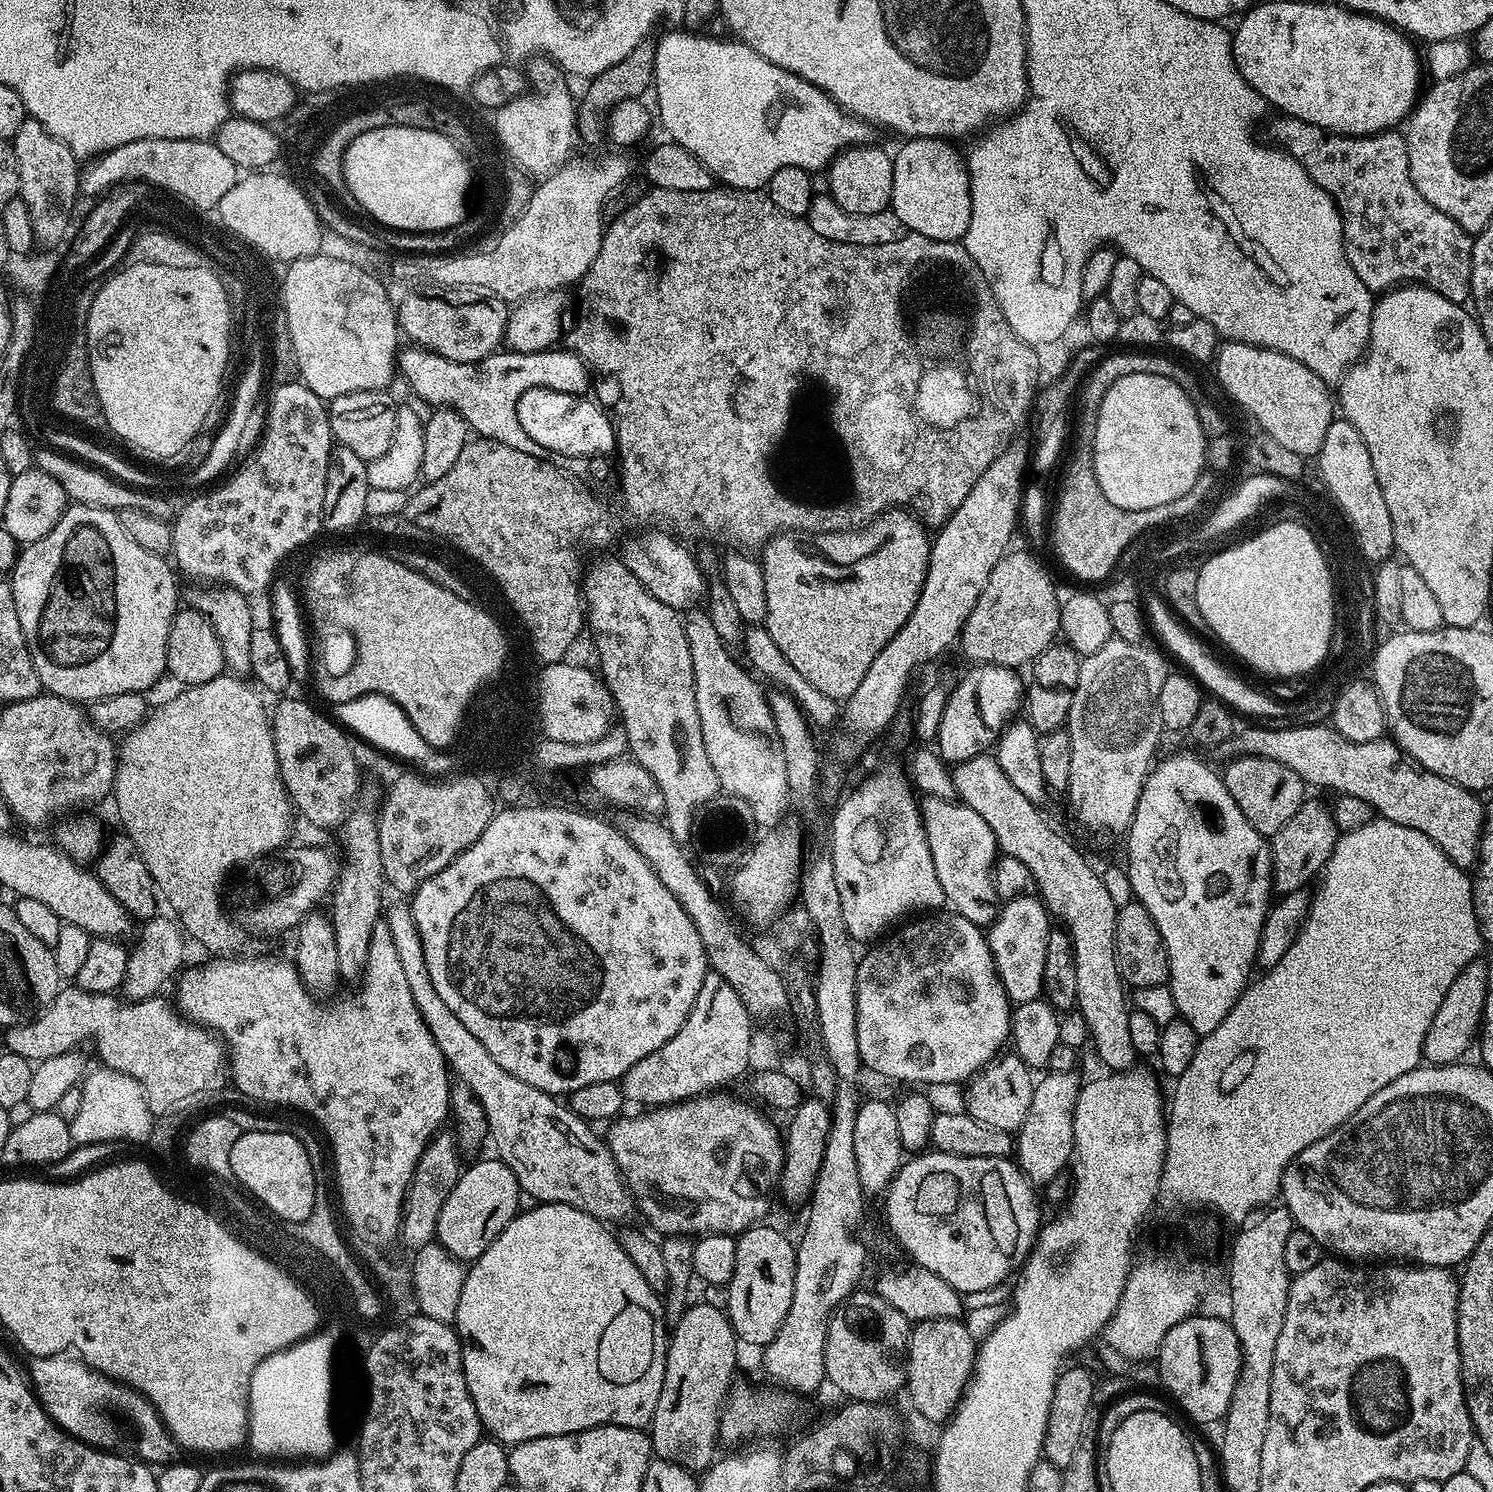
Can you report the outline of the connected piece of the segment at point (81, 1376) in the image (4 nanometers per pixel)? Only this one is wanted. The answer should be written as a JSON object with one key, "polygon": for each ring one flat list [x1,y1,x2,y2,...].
{"polygon":[[71,1354,38,1356,31,1363,26,1368,26,1376,32,1391,45,1414,69,1436,83,1444,90,1444,93,1448,112,1450,124,1436,124,1428,120,1424,132,1419,136,1420,135,1455,143,1463,149,1466,167,1466,181,1459,180,1443,168,1433,167,1426,152,1403,127,1384,94,1371,89,1364]]}

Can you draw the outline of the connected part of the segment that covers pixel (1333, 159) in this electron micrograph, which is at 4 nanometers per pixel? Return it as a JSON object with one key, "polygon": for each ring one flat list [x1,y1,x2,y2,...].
{"polygon":[[1280,114,1275,118,1277,120,1272,124,1271,143,1283,148,1285,152,1289,152,1300,163,1300,167,1306,170,1306,174,1310,174,1310,178,1314,178,1314,182,1318,182,1318,186,1322,186,1322,190,1326,190,1332,196,1333,202,1336,203,1336,209,1340,211,1340,217,1342,218,1346,258,1350,262,1354,274,1358,274,1358,278,1368,287,1369,292,1380,294,1393,286,1399,285,1401,282,1415,282,1433,288,1438,294,1442,294,1442,298,1450,298,1450,302,1455,304,1464,304,1471,297,1472,283,1470,282,1470,274,1472,273,1473,233,1462,230,1462,226,1458,226,1458,222,1454,222,1454,218,1442,214,1442,210,1430,206,1430,202,1426,202,1426,198,1422,198,1422,194,1418,192,1418,186,1414,186,1414,178,1410,178,1407,139,1401,133,1399,136,1399,131,1389,130,1379,132,1373,136,1339,136,1337,132,1328,132,1322,126,1307,124,1293,116]]}

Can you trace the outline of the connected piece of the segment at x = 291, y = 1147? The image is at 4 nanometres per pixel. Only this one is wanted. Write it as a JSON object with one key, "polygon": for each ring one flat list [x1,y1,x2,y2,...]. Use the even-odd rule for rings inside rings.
{"polygon":[[244,1130,230,1153,231,1165,236,1165,236,1173,244,1176,248,1188,260,1192,263,1200,268,1200,271,1208,276,1208,278,1216,308,1216,308,1204,318,1204,316,1194,316,1172,312,1160,304,1149,304,1144,288,1132,249,1132]]}

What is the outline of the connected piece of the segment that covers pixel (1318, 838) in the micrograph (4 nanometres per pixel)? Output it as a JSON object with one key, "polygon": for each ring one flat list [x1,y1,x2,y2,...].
{"polygon":[[1312,798,1305,799,1304,805,1290,822,1286,822,1283,830,1270,837,1273,889,1280,894,1298,892,1305,887,1307,880,1315,881,1323,873,1337,839,1338,829,1329,805,1319,804]]}

